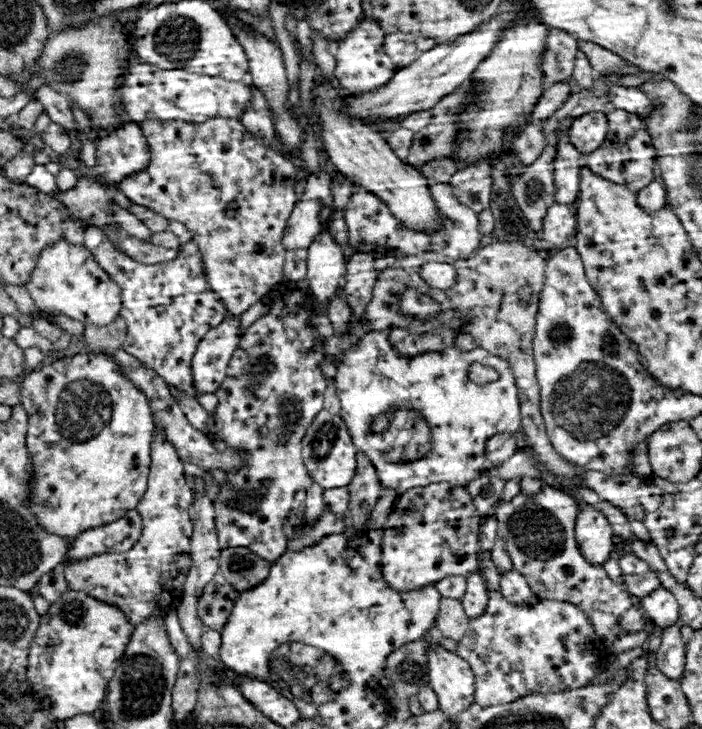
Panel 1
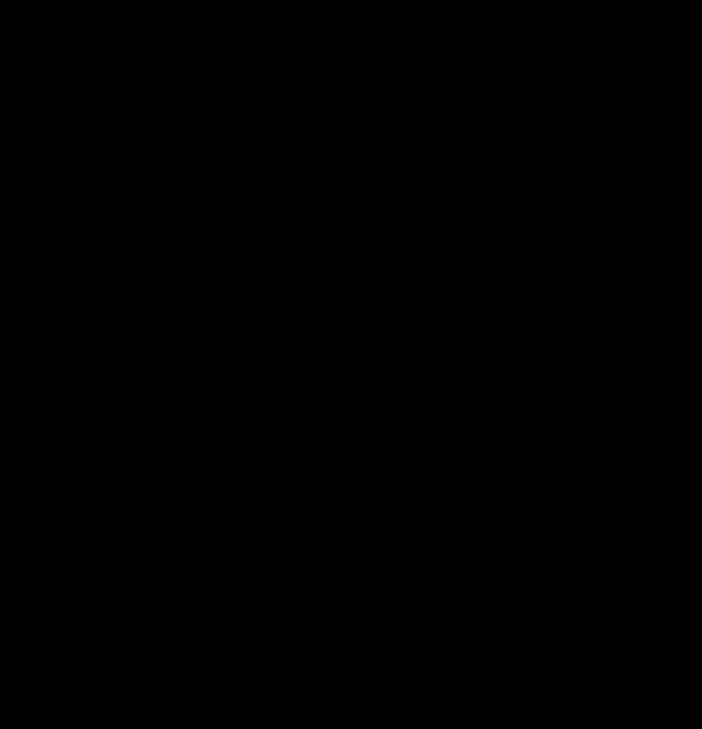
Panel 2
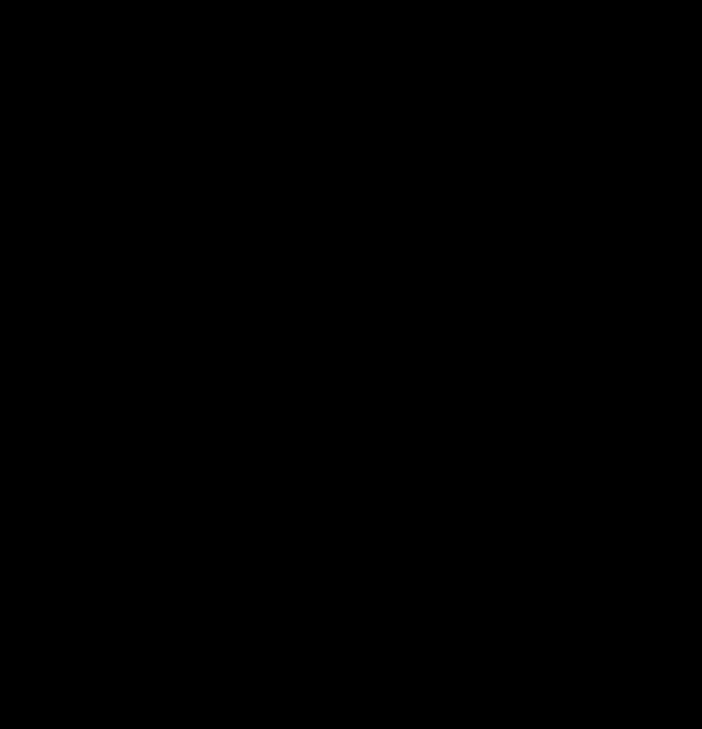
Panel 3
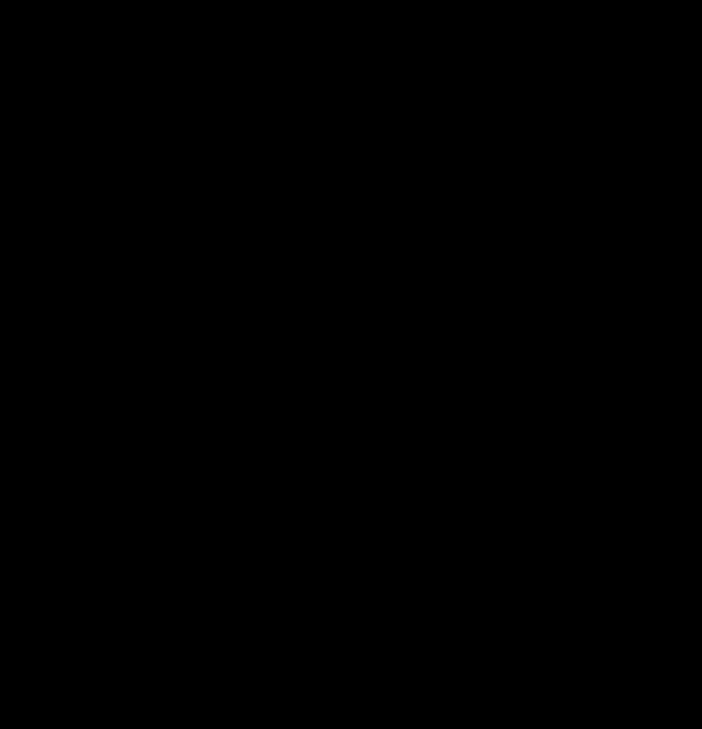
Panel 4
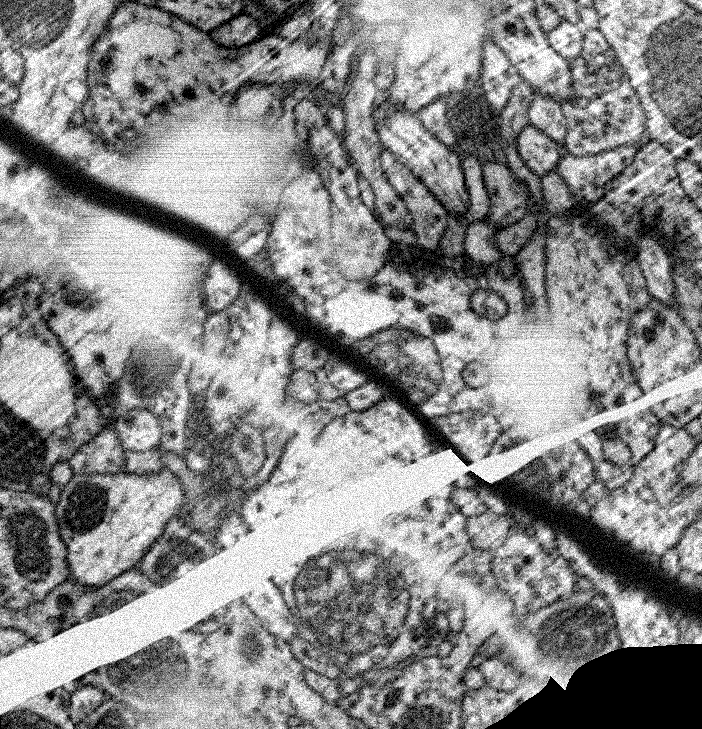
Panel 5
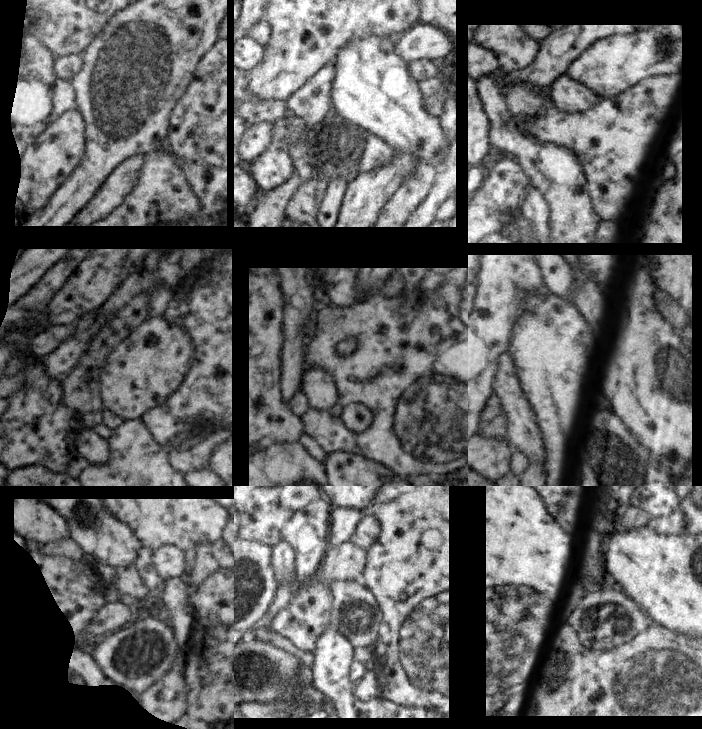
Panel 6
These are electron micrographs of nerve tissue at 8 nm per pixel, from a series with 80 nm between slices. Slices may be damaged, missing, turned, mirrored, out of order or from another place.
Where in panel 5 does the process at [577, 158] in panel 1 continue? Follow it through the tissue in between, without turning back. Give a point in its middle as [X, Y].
[546, 114]

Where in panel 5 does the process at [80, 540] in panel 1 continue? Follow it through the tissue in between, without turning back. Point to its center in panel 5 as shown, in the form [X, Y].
[139, 430]

